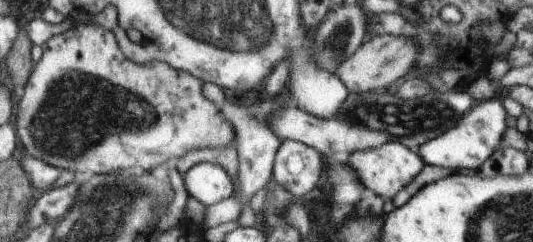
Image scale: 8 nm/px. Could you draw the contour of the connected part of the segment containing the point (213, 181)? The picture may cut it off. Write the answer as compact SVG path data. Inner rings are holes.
M197 164L183 177L188 195L205 207L214 206L235 194L233 176L221 166Z

